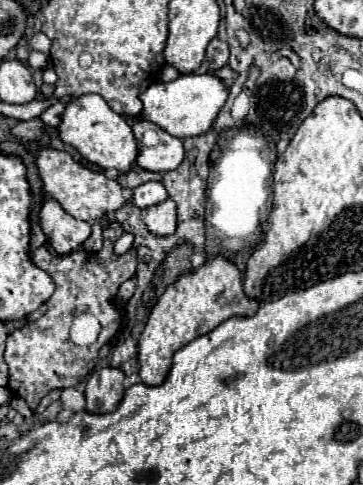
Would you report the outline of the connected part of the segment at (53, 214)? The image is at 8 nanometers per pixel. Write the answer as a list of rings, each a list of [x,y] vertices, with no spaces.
[[[54,199],[44,201],[40,209],[40,223],[54,251],[62,255],[76,251],[92,233],[86,221],[68,215]]]

